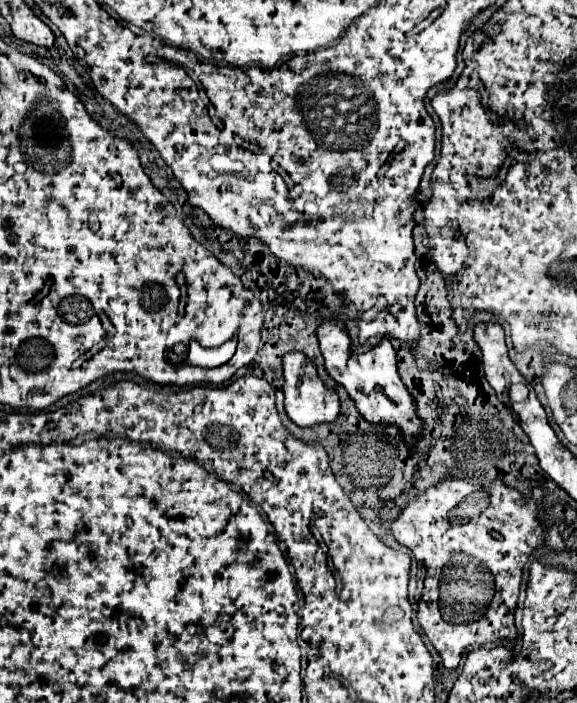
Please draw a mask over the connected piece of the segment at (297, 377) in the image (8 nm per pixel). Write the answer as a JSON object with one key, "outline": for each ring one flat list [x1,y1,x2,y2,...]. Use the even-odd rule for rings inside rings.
{"outline":[[288,352,284,358,284,406,286,406,286,414,290,416,290,420,302,428,310,428,314,424,322,424,322,422,332,422,338,418,340,412,340,402,334,390,326,388,324,382,320,380,316,366,302,354,302,352]]}

